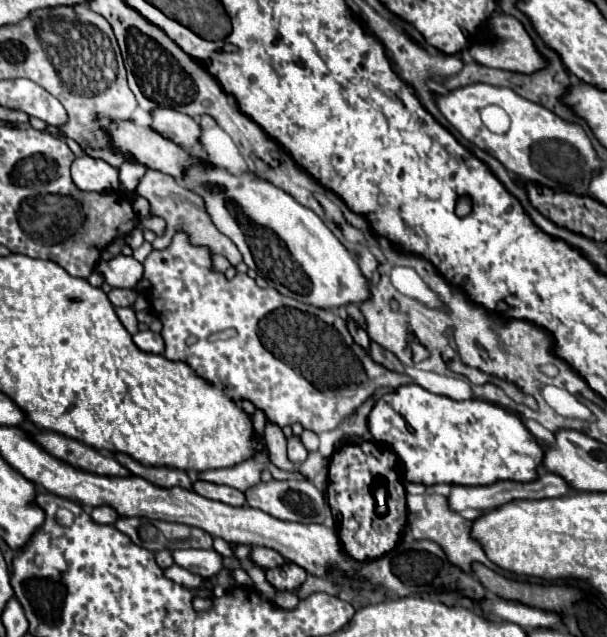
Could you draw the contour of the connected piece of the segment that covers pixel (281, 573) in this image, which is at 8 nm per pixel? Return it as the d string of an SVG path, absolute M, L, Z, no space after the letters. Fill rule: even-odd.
M285 564L285 566L279 566L279 568L271 568L265 572L267 574L267 580L273 588L277 588L279 592L291 592L295 590L297 586L301 586L307 578L307 572L297 566L297 564Z

